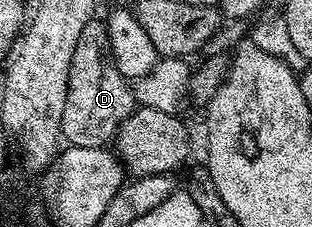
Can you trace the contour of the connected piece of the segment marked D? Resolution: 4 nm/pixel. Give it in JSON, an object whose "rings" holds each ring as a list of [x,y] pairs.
{"rings":[[[93,20],[84,28],[71,60],[67,103],[64,105],[61,137],[71,146],[92,148],[115,141],[118,128],[136,109],[131,83],[120,73],[106,41],[106,23]]]}

